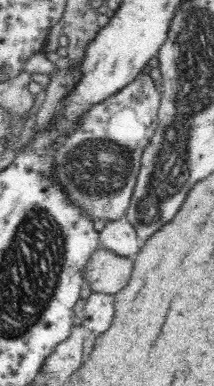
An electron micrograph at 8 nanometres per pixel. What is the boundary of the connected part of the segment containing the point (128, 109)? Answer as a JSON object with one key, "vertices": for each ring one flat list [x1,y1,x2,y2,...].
{"vertices":[[141,72,115,98,107,98,107,102,89,110,81,128,55,152,59,182,63,182,71,202,79,202,95,222,111,222,127,214,141,168,141,154,159,124,159,106,159,82]]}

